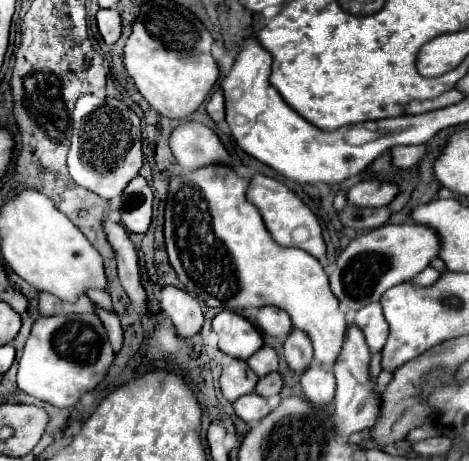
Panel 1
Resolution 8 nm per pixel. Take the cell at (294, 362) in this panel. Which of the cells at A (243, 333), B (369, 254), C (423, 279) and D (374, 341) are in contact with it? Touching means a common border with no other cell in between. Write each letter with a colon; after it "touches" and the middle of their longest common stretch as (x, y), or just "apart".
A: apart
B: apart
C: apart
D: apart

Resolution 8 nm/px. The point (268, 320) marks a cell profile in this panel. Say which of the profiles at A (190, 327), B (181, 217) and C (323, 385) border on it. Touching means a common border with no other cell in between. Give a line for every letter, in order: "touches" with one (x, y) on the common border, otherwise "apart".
A: apart
B: touches (281, 310)
C: apart

